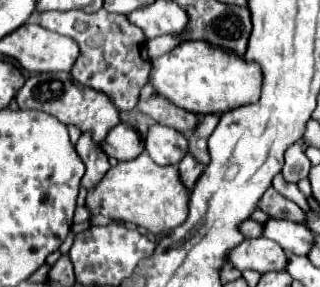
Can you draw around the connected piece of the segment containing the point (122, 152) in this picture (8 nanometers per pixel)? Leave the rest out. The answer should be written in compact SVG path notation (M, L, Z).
M124 123L116 125L100 147L102 147L102 151L106 151L108 157L114 157L118 161L136 159L144 151L144 145L142 145L138 133Z

